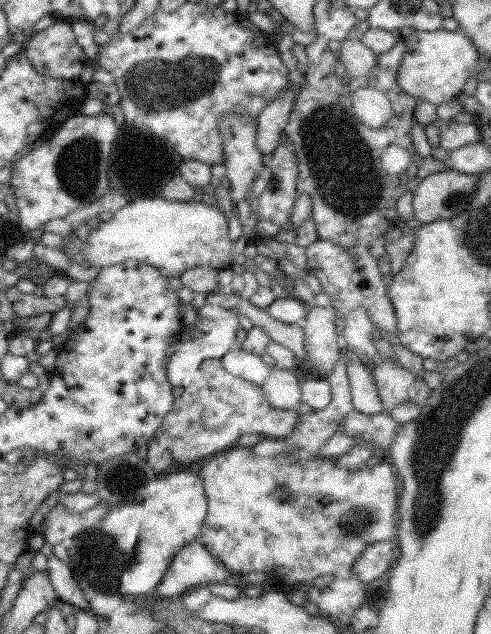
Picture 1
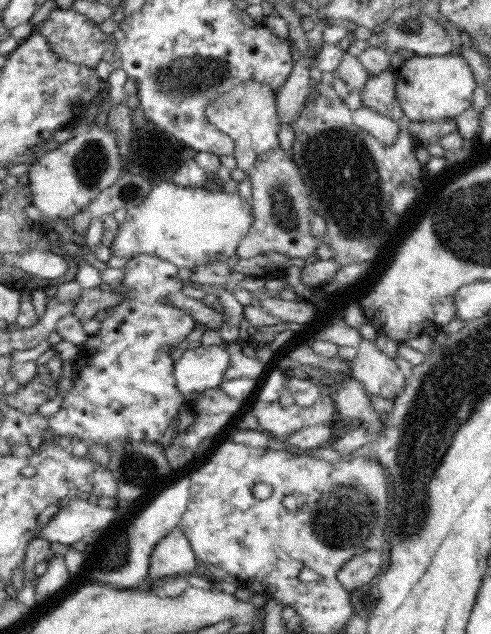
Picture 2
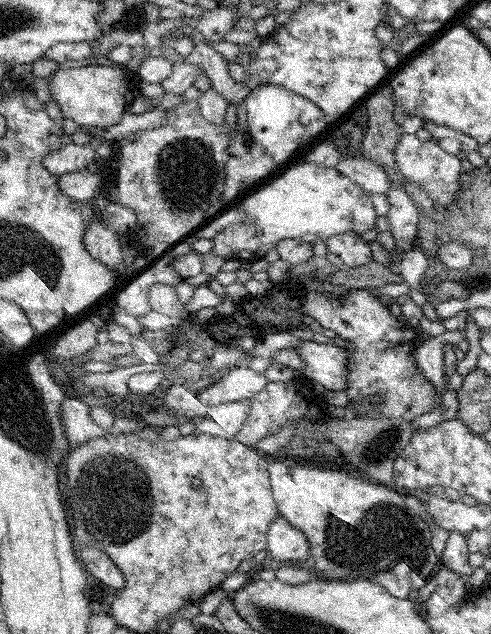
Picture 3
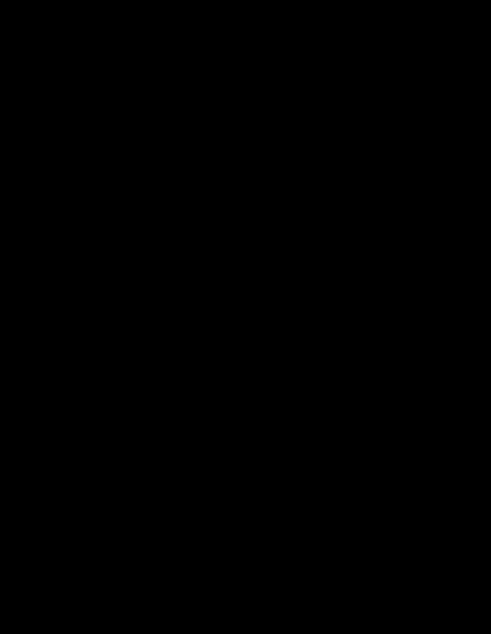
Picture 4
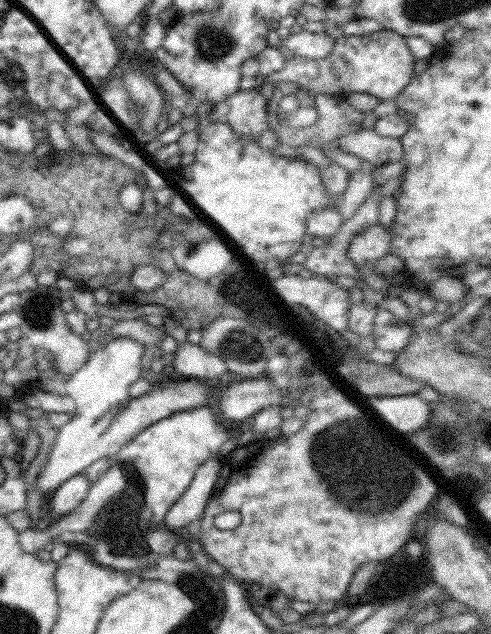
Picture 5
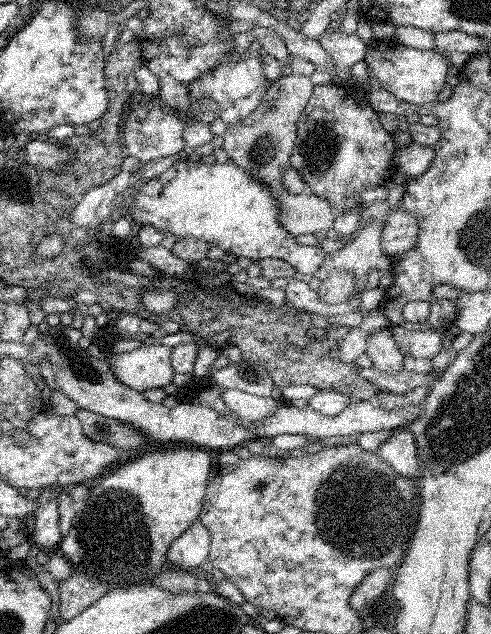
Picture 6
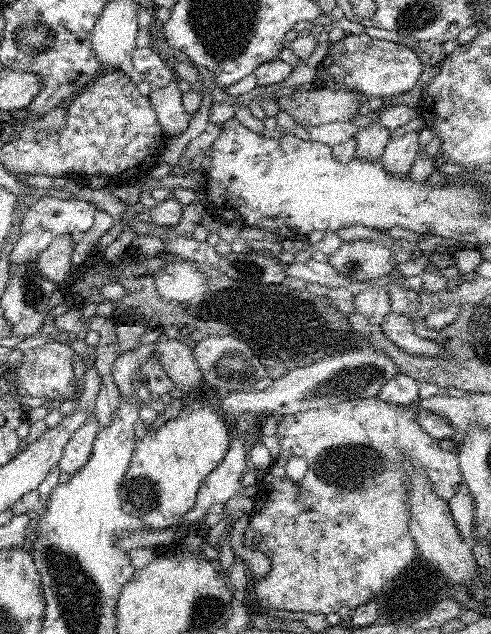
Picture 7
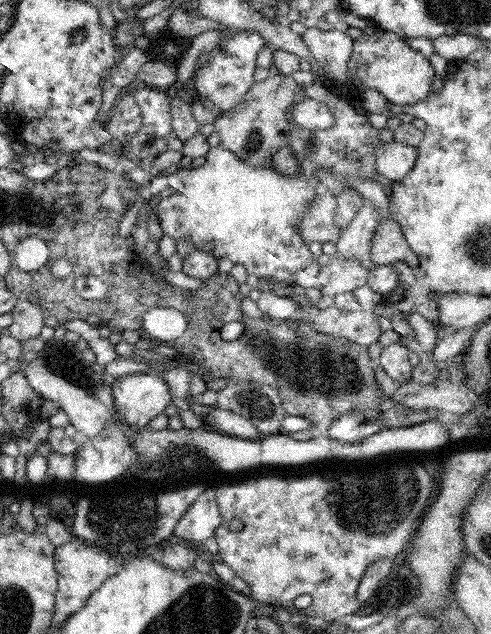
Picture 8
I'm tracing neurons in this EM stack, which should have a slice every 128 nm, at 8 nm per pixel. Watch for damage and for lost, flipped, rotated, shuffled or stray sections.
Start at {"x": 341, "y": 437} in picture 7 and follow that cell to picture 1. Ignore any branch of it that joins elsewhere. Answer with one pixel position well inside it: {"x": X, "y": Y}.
{"x": 246, "y": 527}

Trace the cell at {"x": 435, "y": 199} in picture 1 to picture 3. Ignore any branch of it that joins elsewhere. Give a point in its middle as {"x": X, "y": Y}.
{"x": 103, "y": 246}

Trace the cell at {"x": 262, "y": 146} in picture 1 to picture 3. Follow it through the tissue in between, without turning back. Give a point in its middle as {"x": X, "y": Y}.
{"x": 214, "y": 64}

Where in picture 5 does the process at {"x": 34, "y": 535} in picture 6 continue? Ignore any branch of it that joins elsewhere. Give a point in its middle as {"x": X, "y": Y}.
{"x": 74, "y": 491}

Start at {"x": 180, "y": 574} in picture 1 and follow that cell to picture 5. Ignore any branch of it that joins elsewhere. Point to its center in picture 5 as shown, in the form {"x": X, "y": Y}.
{"x": 191, "y": 506}

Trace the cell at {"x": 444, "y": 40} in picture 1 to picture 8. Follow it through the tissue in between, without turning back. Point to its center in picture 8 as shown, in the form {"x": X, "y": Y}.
{"x": 385, "y": 63}

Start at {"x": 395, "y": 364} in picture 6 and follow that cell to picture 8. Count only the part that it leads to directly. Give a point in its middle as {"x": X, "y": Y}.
{"x": 394, "y": 359}

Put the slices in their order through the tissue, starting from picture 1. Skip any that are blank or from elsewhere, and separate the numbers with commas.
1, 2, 3, 6, 8, 5, 7

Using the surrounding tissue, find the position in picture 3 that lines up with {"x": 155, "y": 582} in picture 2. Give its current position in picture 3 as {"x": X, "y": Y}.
{"x": 307, "y": 581}

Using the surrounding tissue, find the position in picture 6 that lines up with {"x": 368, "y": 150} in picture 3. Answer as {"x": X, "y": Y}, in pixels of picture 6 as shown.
{"x": 122, "y": 153}

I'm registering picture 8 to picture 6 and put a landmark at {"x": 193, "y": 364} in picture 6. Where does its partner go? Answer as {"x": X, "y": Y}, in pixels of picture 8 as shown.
{"x": 205, "y": 390}

